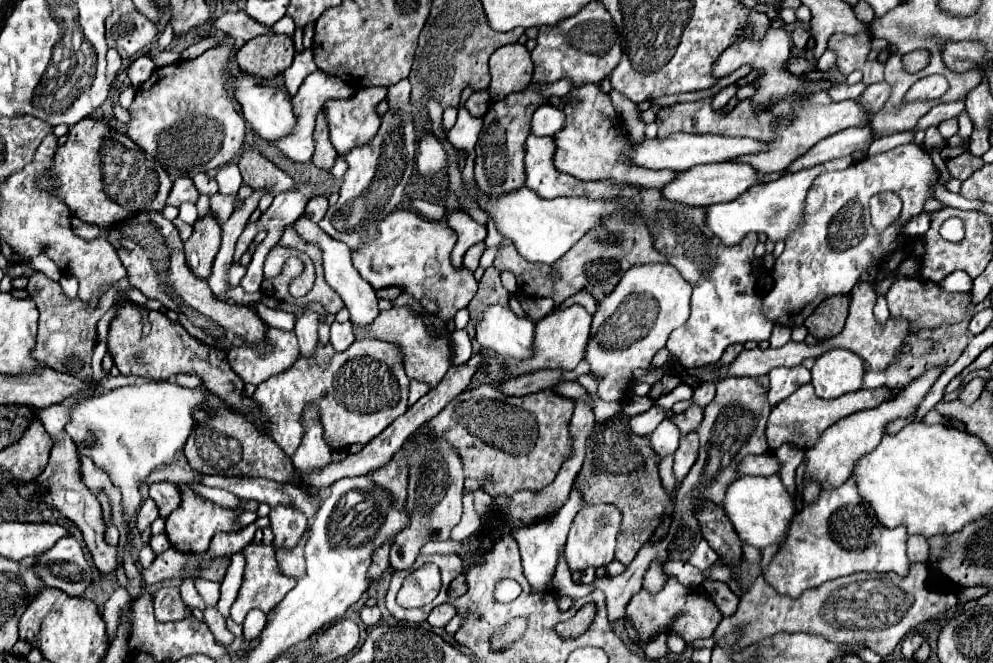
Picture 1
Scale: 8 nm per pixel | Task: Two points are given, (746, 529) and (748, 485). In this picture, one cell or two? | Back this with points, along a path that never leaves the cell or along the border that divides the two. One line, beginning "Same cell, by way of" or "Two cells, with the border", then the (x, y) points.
Same cell, by way of (737, 505)

